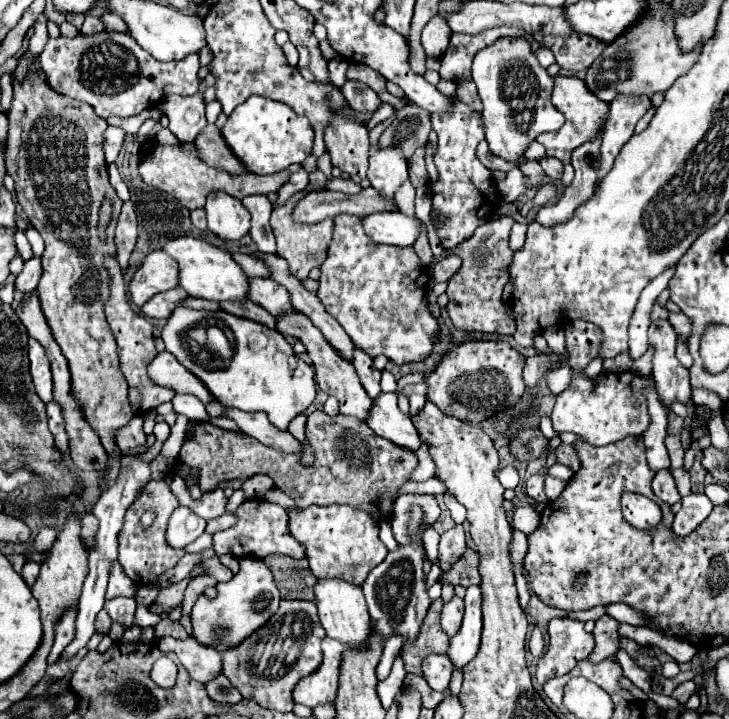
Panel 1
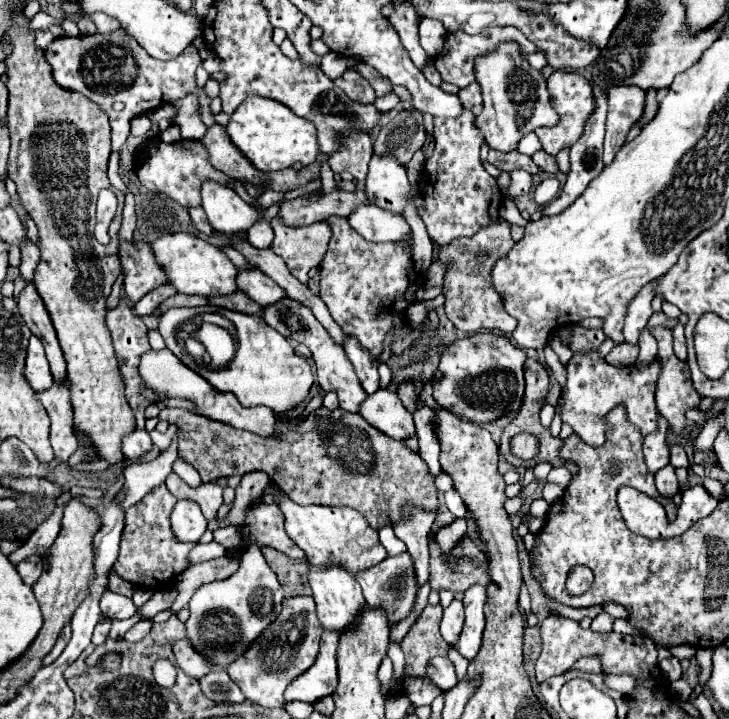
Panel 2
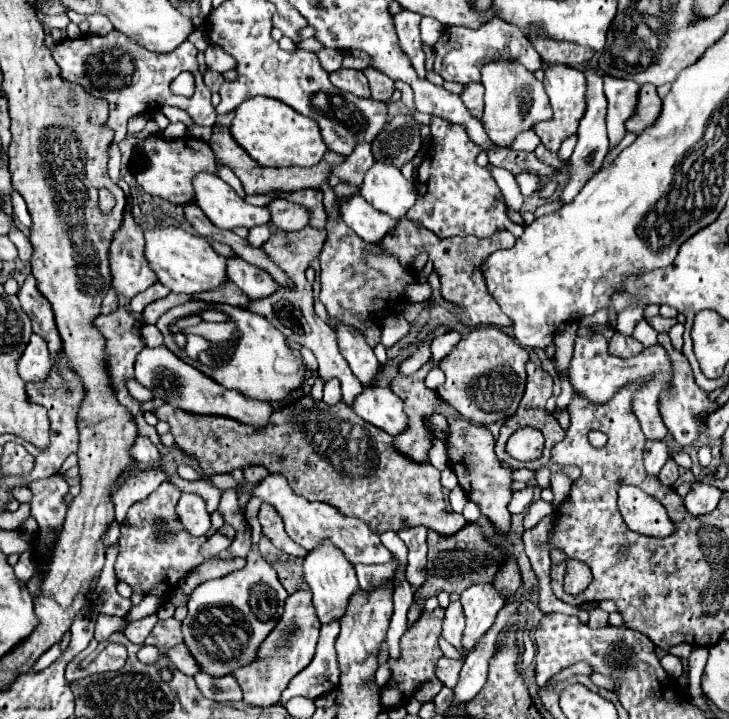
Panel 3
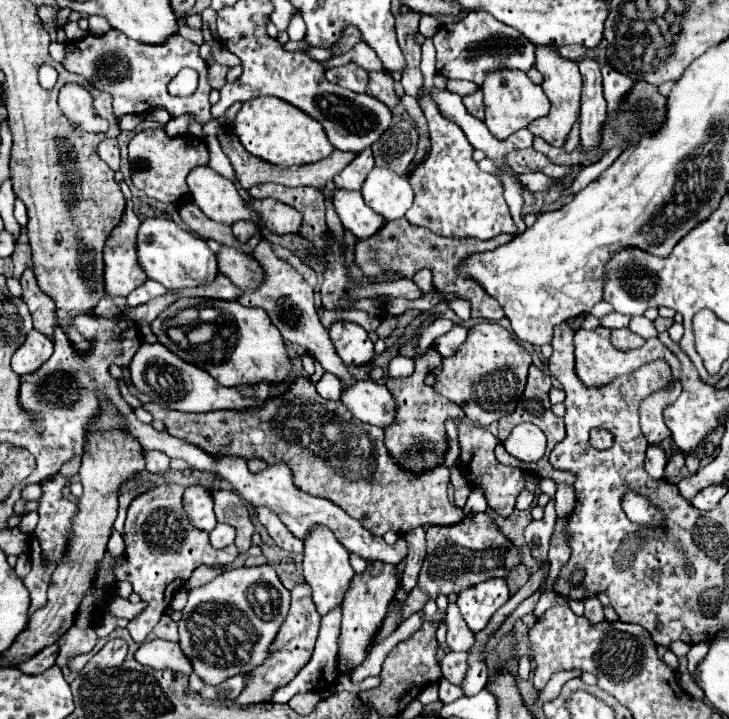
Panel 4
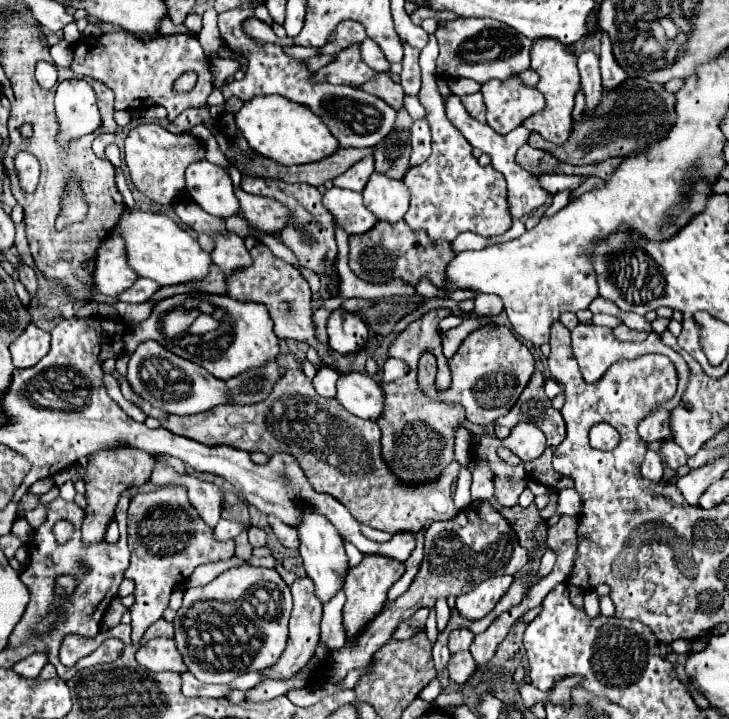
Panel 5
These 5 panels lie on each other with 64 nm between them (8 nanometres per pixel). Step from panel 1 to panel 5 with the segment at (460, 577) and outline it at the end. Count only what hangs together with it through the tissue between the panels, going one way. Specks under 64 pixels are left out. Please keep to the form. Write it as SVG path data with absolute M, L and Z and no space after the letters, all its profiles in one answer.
M488 502L470 504L466 510L462 510L456 518L448 522L432 522L426 530L422 566L408 592L404 592L394 602L390 602L384 608L384 612L376 616L360 636L356 636L356 640L346 642L344 648L330 654L328 676L334 676L334 680L338 680L344 678L354 668L364 668L372 660L374 652L390 640L396 626L406 618L410 618L416 610L424 606L430 608L436 604L438 598L448 598L450 594L460 596L492 576L502 576L502 574L514 576L526 562L528 562L528 554L518 544L510 524Z

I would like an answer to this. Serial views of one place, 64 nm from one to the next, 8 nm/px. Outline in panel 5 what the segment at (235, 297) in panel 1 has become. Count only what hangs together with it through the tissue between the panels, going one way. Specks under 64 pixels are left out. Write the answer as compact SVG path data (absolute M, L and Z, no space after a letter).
M124 208L114 230L122 234L126 242L128 264L138 272L138 276L150 278L162 286L176 286L204 280L210 272L212 266L210 254L200 248L194 236L190 236L186 230L182 230L174 220L170 220L164 214Z

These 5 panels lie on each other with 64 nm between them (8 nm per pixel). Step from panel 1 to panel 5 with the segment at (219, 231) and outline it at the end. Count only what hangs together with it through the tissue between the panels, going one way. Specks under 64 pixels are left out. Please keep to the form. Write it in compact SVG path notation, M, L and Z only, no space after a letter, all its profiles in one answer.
M200 160L186 170L186 190L200 208L216 218L230 218L240 214L240 202L234 194L228 172L220 166Z

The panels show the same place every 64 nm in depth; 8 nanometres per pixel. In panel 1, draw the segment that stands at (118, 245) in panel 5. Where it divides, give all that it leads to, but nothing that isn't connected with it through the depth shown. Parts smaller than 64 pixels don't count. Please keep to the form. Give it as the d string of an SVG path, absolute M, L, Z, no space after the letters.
M150 252L142 268L132 278L130 294L132 294L132 302L136 306L142 306L152 296L172 288L178 288L176 260L172 260L164 252Z

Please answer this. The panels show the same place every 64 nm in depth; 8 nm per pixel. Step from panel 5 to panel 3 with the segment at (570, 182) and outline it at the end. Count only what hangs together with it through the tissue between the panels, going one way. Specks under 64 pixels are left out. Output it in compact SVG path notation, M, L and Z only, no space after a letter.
M528 172L516 174L516 182L520 186L522 196L530 196L530 194L534 194L540 188L540 178L534 176L534 174L528 174Z

